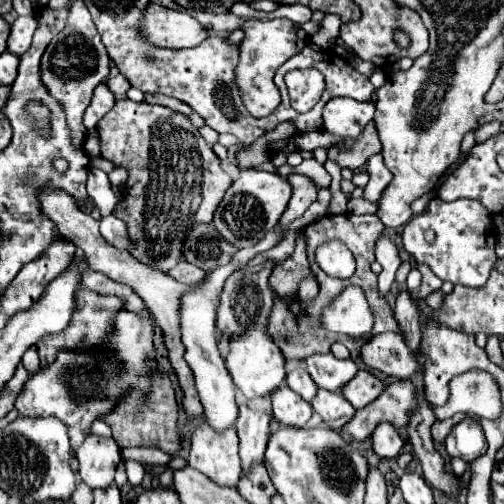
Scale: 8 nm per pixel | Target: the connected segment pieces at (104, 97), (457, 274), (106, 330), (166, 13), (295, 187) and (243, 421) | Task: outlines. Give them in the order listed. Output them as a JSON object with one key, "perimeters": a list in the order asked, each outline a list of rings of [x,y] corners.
{"perimeters":[[[[99,84],[93,92],[93,100],[89,104],[89,108],[85,110],[83,116],[83,124],[87,130],[93,130],[95,124],[101,120],[101,116],[105,116],[105,112],[109,112],[115,104],[115,96],[113,92],[107,88],[107,84]]],[[[433,198],[423,214],[413,216],[403,230],[403,248],[417,264],[427,264],[437,278],[451,284],[481,286],[487,282],[495,256],[497,230],[493,216],[477,200],[443,202]]],[[[81,288],[77,292],[77,306],[75,306],[75,312],[71,316],[69,326],[65,328],[65,334],[59,332],[59,334],[53,334],[53,336],[45,336],[43,340],[37,342],[41,368],[47,368],[49,364],[53,364],[57,352],[61,352],[61,350],[85,352],[85,350],[91,350],[95,346],[101,346],[99,340],[105,340],[113,332],[115,316],[123,308],[125,308],[125,300],[121,296],[101,296],[101,294],[95,294],[95,292],[89,292],[87,288]]],[[[149,4],[141,24],[141,36],[155,48],[193,48],[207,38],[207,30],[185,10],[169,10]]],[[[293,173],[287,180],[292,186],[293,193],[289,201],[289,208],[285,210],[285,216],[281,216],[276,225],[276,229],[281,232],[285,226],[289,226],[297,216],[301,216],[309,208],[311,200],[313,202],[317,200],[317,186],[308,177]]],[[[239,404],[239,418],[237,418],[237,434],[241,440],[239,456],[243,462],[243,472],[249,470],[253,462],[261,462],[267,442],[269,442],[269,422],[271,416],[263,410],[255,410],[249,404]]]]}

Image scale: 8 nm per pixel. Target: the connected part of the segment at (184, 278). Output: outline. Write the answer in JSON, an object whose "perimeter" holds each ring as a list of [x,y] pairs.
{"perimeter":[[[181,262],[181,264],[177,264],[175,268],[169,270],[169,274],[171,274],[177,282],[187,284],[187,286],[205,278],[205,272],[203,272],[201,268],[197,268],[197,266],[189,264],[189,262]]]}

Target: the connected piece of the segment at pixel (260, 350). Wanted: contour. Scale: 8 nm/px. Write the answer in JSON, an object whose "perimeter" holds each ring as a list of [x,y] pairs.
{"perimeter":[[[251,328],[251,330],[239,332],[237,336],[231,336],[225,364],[235,380],[239,394],[243,394],[245,398],[269,396],[269,392],[279,388],[279,384],[285,380],[285,360],[281,356],[281,350],[273,344],[271,336],[265,330]]]}

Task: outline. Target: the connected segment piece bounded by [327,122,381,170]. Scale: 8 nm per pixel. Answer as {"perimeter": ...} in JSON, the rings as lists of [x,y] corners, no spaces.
{"perimeter":[[[369,122],[365,130],[357,136],[357,140],[343,138],[341,142],[327,148],[327,158],[337,162],[341,168],[359,170],[377,152],[381,152],[381,140],[375,130],[375,122]]]}

